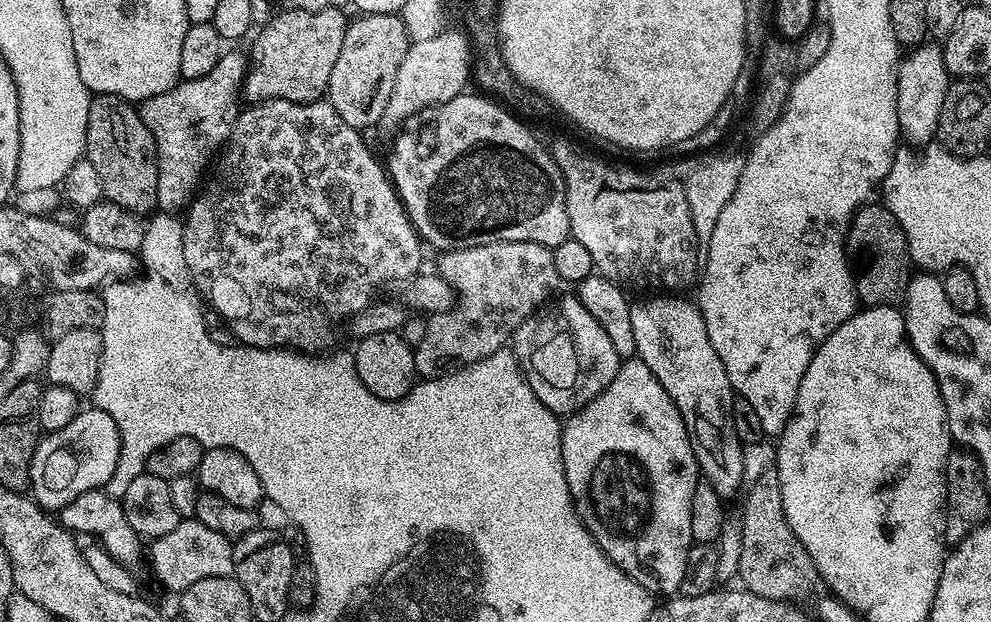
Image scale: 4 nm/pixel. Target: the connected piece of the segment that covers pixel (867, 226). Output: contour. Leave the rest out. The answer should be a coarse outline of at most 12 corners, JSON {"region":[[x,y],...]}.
{"region":[[883,203],[852,215],[846,251],[859,303],[903,305],[908,243]]}

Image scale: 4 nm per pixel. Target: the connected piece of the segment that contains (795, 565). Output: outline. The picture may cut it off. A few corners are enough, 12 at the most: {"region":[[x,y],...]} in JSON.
{"region":[[775,467],[744,500],[743,587],[795,602],[818,585]]}

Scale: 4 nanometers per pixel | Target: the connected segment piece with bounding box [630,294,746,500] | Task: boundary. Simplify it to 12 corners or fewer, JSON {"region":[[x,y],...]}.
{"region":[[635,301],[637,357],[678,406],[699,473],[746,477],[736,395],[693,301]]}

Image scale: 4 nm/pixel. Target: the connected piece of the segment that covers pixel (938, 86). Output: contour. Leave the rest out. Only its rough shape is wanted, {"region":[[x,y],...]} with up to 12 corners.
{"region":[[921,42],[896,70],[900,135],[936,135],[950,77],[944,49]]}

